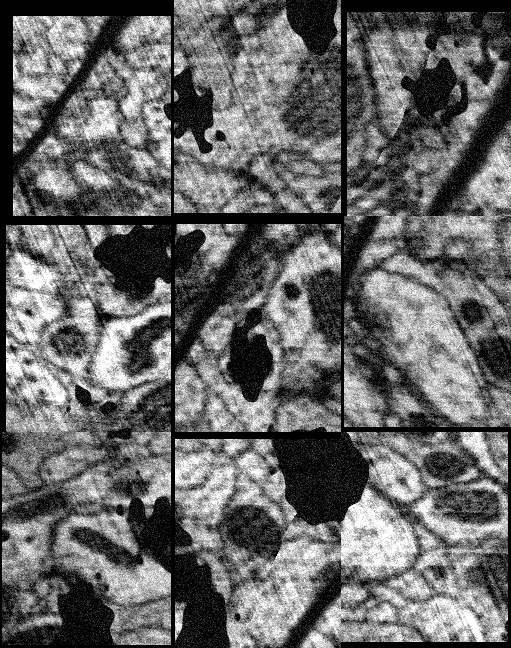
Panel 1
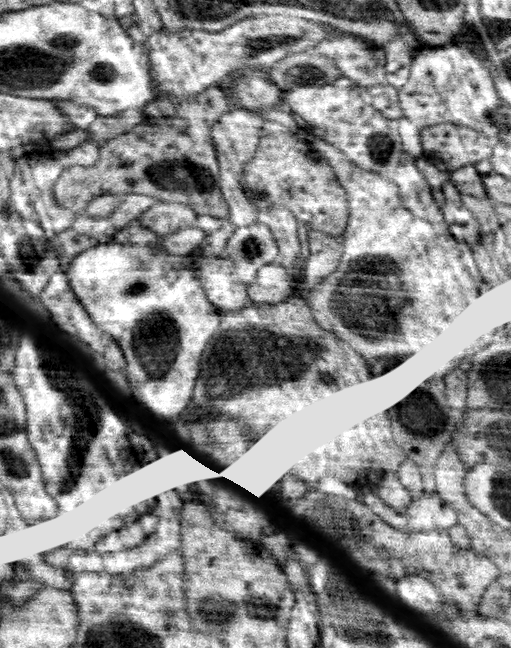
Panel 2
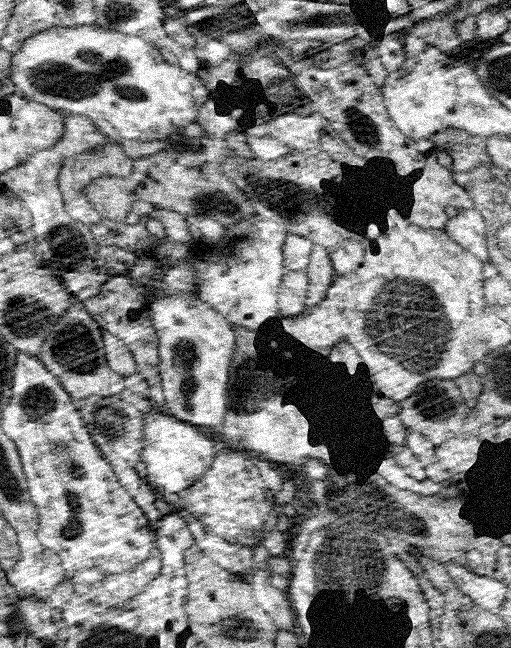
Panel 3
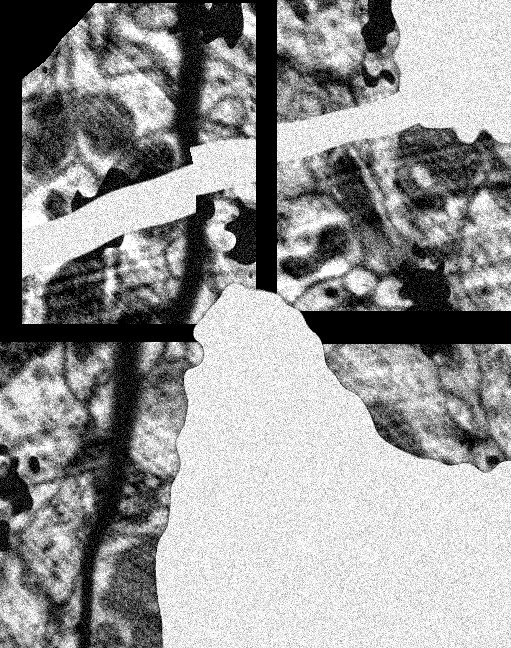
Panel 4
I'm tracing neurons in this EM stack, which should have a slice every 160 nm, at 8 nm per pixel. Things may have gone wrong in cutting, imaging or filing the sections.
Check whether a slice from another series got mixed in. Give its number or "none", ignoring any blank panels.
none

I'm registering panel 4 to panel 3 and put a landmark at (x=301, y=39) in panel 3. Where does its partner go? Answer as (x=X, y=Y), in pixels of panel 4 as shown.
(x=488, y=161)

